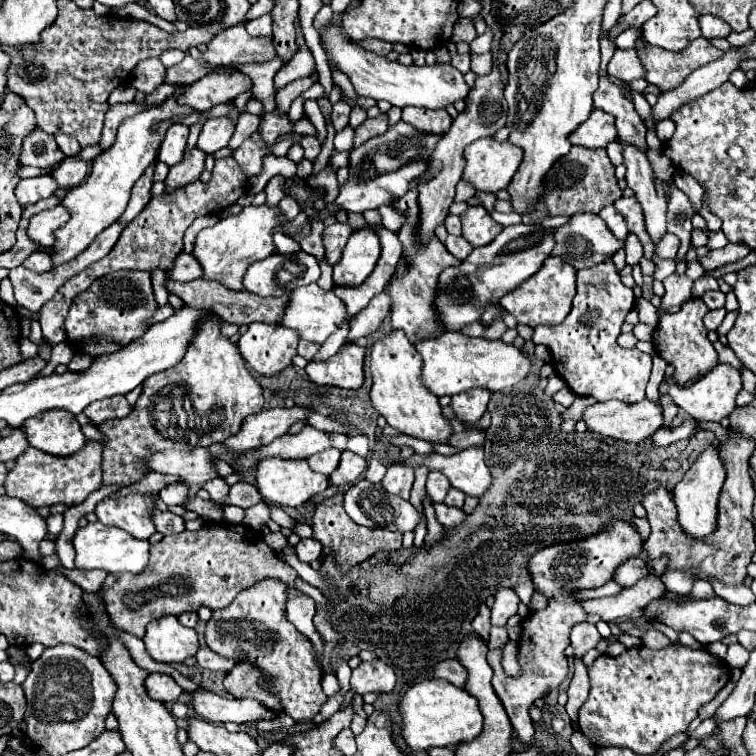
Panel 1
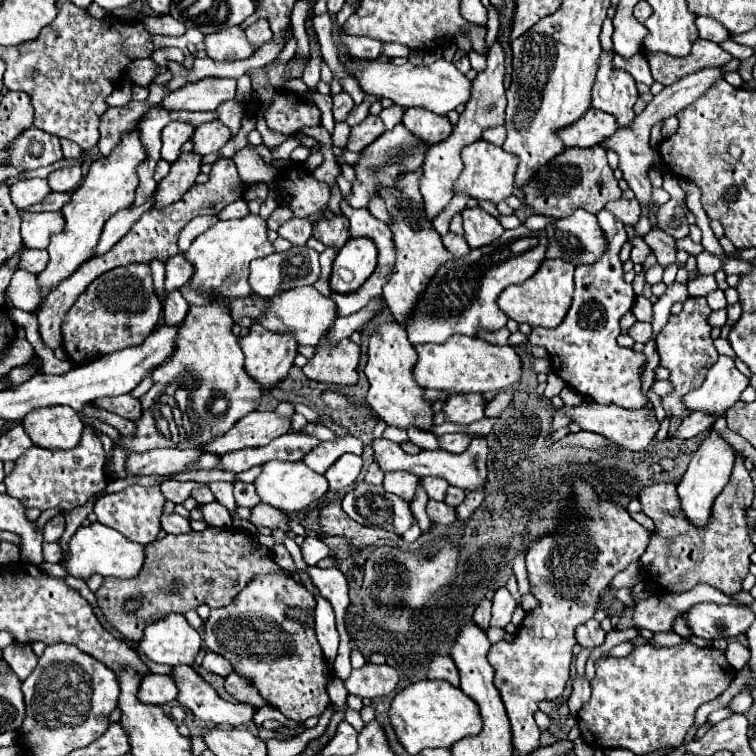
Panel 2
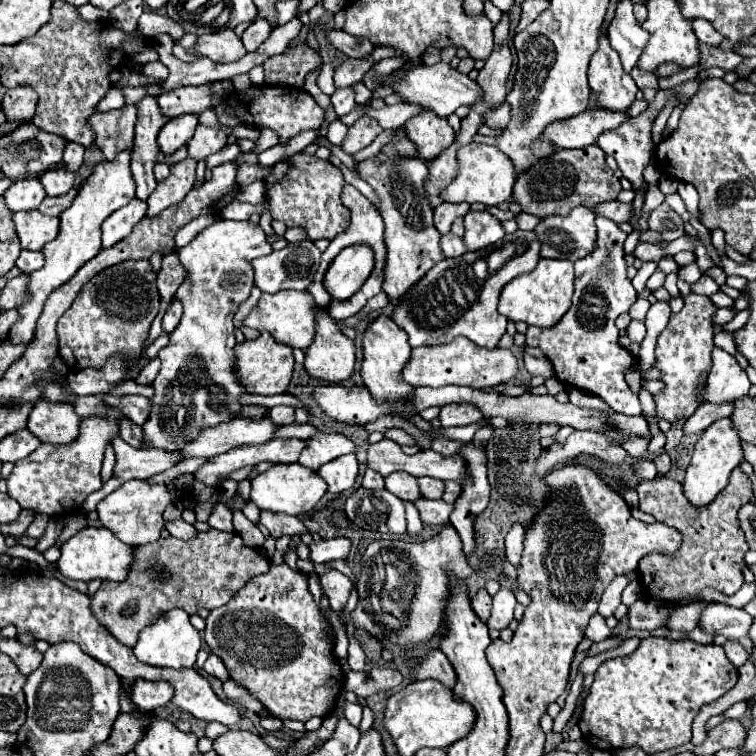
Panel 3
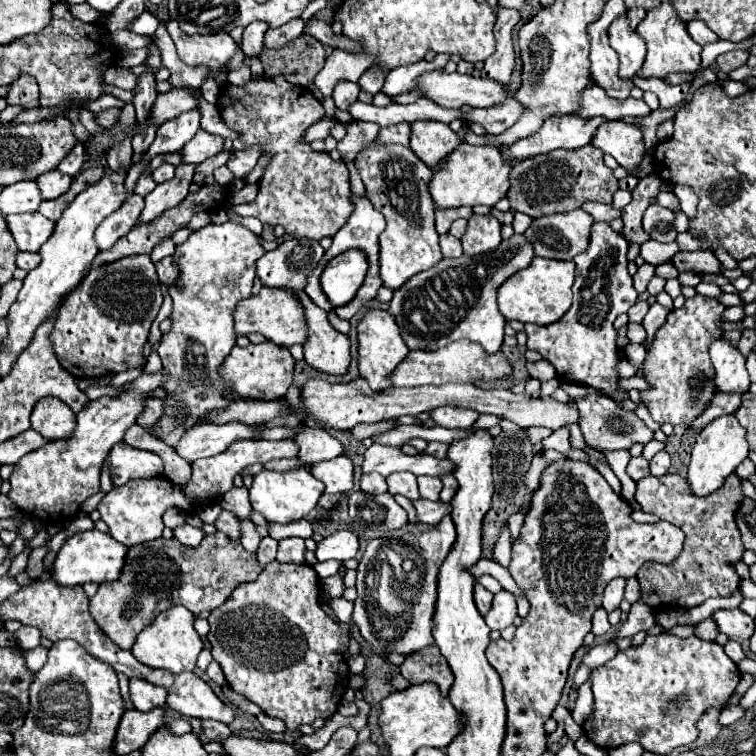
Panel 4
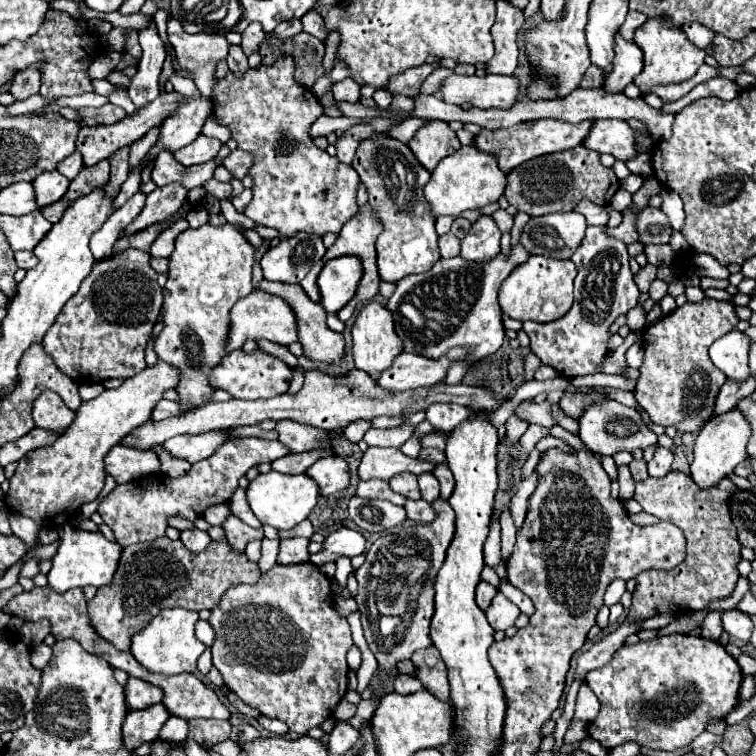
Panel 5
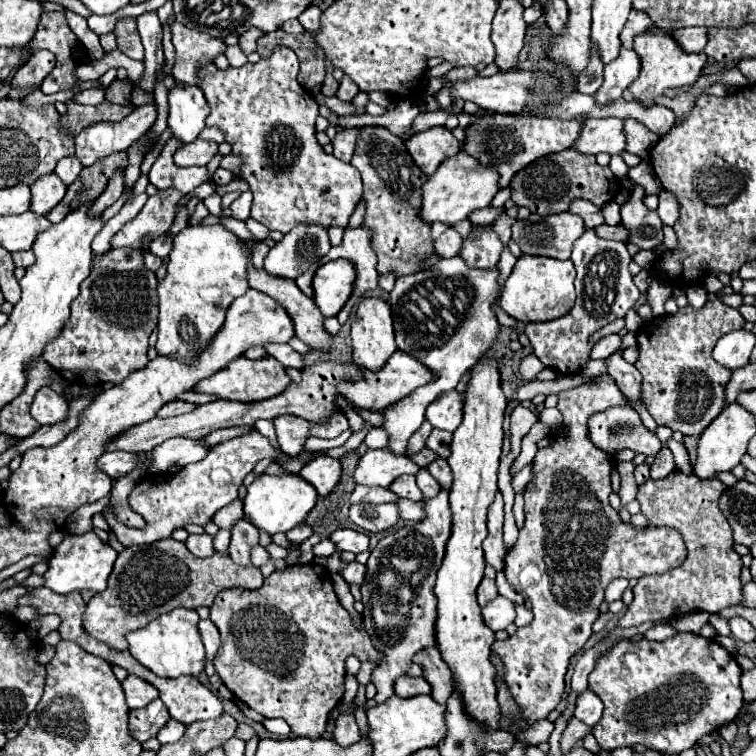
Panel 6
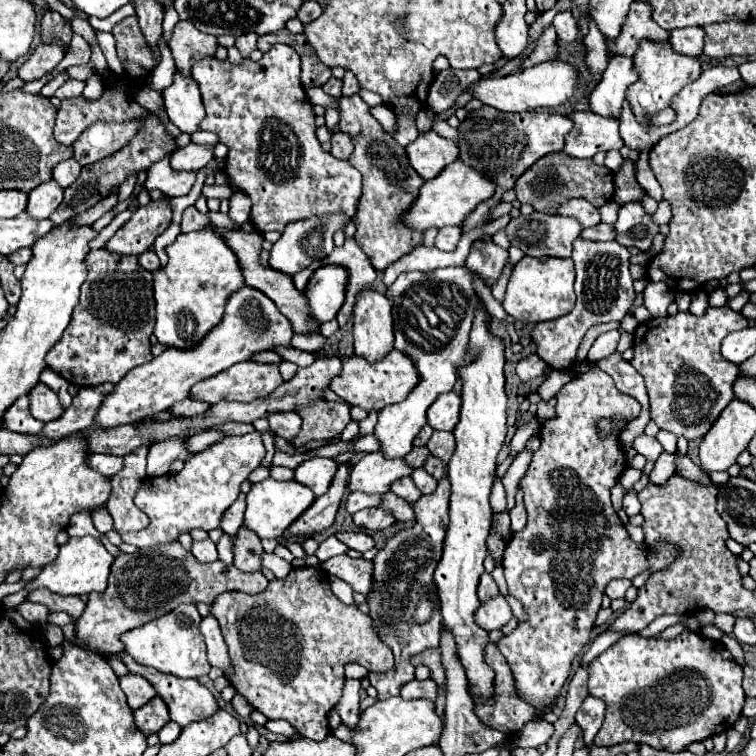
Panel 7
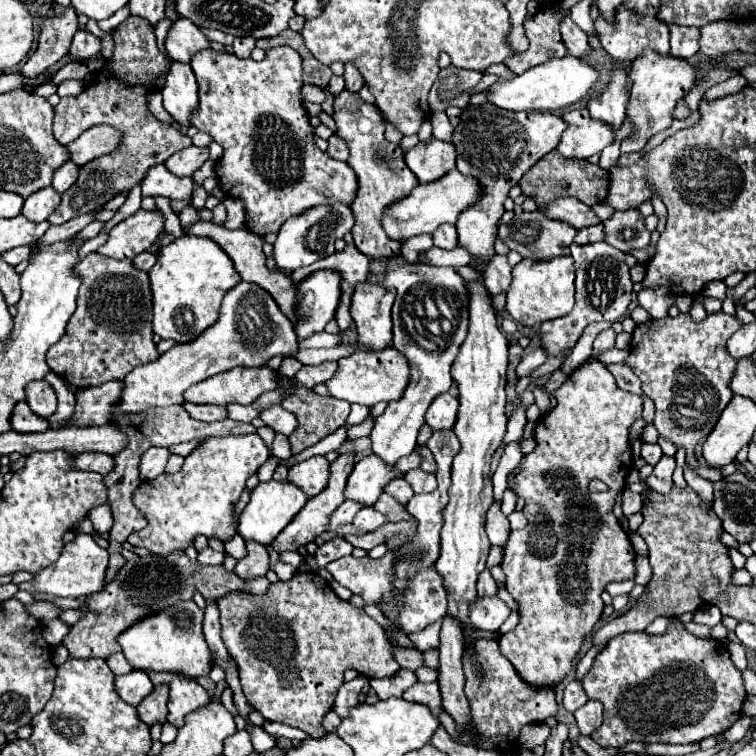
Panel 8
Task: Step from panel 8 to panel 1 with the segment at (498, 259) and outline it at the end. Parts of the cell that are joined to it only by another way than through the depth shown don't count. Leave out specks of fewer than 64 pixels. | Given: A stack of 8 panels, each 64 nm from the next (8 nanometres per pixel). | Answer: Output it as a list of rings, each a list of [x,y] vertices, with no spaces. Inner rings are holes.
[[[482,206],[466,208],[460,214],[460,220],[462,220],[464,238],[472,246],[486,246],[502,232],[502,226],[498,222],[494,222],[490,218],[490,214],[486,212],[486,208],[482,208]]]

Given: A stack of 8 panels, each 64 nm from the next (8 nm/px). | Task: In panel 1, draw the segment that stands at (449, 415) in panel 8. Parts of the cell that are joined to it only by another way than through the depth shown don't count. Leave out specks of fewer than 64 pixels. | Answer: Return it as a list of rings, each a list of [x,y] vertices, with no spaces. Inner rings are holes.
[[[472,388],[452,396],[452,408],[460,422],[478,422],[488,408],[492,392],[486,388]]]

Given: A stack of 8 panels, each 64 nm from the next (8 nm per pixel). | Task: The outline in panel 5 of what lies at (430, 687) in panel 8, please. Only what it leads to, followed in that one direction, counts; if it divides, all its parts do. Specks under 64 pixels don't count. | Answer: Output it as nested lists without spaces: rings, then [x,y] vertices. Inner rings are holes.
[[[398,674],[398,676],[394,678],[394,690],[396,690],[398,694],[412,694],[414,690],[420,690],[420,688],[422,688],[422,684],[420,684],[416,678],[412,678],[412,676]]]

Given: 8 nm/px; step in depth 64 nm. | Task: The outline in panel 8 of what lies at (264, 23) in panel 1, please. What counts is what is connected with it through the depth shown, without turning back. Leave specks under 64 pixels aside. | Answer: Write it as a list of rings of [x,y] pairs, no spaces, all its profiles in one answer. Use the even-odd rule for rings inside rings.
[[[244,36],[244,38],[236,38],[234,40],[234,54],[238,58],[248,58],[254,50],[254,44],[256,44],[256,38],[254,36]]]

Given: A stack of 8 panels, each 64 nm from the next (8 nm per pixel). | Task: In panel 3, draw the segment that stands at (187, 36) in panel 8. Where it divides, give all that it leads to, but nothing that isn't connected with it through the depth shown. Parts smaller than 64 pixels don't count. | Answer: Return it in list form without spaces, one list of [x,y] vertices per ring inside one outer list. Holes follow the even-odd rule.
[[[224,28],[220,32],[200,36],[192,54],[186,54],[186,50],[180,48],[178,44],[174,46],[172,52],[178,60],[184,62],[192,62],[192,60],[196,60],[196,56],[204,56],[214,62],[234,62],[246,54],[246,48],[234,30]]]

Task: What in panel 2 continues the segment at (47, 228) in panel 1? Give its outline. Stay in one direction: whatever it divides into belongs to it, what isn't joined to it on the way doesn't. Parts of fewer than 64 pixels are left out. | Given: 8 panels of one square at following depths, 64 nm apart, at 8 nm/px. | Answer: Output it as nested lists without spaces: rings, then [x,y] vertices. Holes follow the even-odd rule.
[[[22,212],[22,240],[26,248],[46,248],[50,238],[64,228],[64,216],[56,212]]]

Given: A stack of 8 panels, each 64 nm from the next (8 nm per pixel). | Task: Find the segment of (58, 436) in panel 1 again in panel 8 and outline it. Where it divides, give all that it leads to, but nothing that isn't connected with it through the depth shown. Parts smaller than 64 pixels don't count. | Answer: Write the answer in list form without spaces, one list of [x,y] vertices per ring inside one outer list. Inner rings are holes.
[[[36,380],[32,384],[28,384],[28,392],[26,392],[26,402],[32,408],[32,412],[40,418],[50,418],[56,412],[56,394],[52,390],[52,386],[44,380]]]

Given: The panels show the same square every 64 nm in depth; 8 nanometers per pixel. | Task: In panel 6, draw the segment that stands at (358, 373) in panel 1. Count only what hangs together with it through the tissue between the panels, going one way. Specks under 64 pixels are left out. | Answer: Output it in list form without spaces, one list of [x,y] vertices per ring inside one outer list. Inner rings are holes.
[[[252,264],[248,266],[248,272],[250,272],[250,288],[272,296],[286,308],[286,312],[294,320],[296,336],[304,344],[308,344],[312,350],[322,352],[332,348],[334,336],[326,332],[324,316],[320,314],[314,300],[310,300],[306,294],[300,292],[294,280],[276,280],[274,276],[268,276],[264,270],[252,268]]]

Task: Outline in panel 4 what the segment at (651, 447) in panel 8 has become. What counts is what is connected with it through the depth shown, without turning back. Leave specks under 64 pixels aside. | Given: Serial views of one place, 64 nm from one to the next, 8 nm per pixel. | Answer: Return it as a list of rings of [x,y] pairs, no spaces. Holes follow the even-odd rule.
[[[602,394],[578,396],[578,398],[574,398],[574,404],[580,410],[582,434],[584,434],[586,442],[590,446],[594,446],[596,450],[622,450],[622,448],[626,450],[636,442],[648,444],[654,438],[652,430],[634,412],[624,412],[622,408],[616,408],[616,404],[612,404],[612,400],[608,400]]]

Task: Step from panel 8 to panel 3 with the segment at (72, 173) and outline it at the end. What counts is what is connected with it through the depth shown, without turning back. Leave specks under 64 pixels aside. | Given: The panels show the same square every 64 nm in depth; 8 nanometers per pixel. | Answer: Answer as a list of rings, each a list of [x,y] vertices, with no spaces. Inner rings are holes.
[[[68,142],[64,148],[64,162],[66,162],[64,168],[76,172],[82,166],[82,158],[84,158],[84,148],[80,148],[80,144]]]

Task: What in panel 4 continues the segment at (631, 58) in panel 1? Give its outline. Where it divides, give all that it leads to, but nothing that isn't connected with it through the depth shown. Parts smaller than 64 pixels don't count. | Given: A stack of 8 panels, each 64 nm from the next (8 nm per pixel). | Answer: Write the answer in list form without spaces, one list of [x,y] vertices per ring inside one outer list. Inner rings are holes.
[[[634,76],[632,82],[640,90],[654,92],[658,96],[658,100],[660,100],[660,108],[662,110],[668,110],[668,108],[678,106],[686,98],[686,94],[690,90],[690,82],[688,84],[682,84],[682,86],[668,86],[660,78],[642,78],[642,76]]]

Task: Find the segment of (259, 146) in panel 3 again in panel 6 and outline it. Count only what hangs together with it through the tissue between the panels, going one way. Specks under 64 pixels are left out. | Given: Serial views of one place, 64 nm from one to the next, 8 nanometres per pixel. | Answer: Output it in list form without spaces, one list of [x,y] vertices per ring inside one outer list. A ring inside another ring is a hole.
[[[229,154],[229,155],[223,156],[220,162],[220,167],[229,170],[234,174],[234,176],[238,177],[242,164],[243,164],[243,161],[239,157],[233,154]]]

